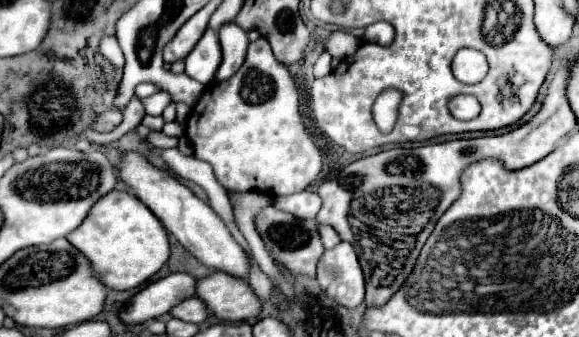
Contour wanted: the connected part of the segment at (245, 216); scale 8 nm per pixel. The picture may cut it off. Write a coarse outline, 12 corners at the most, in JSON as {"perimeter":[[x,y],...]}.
{"perimeter":[[226,190],[236,226],[262,272],[292,300],[292,286],[276,270],[256,230],[268,194]]}

